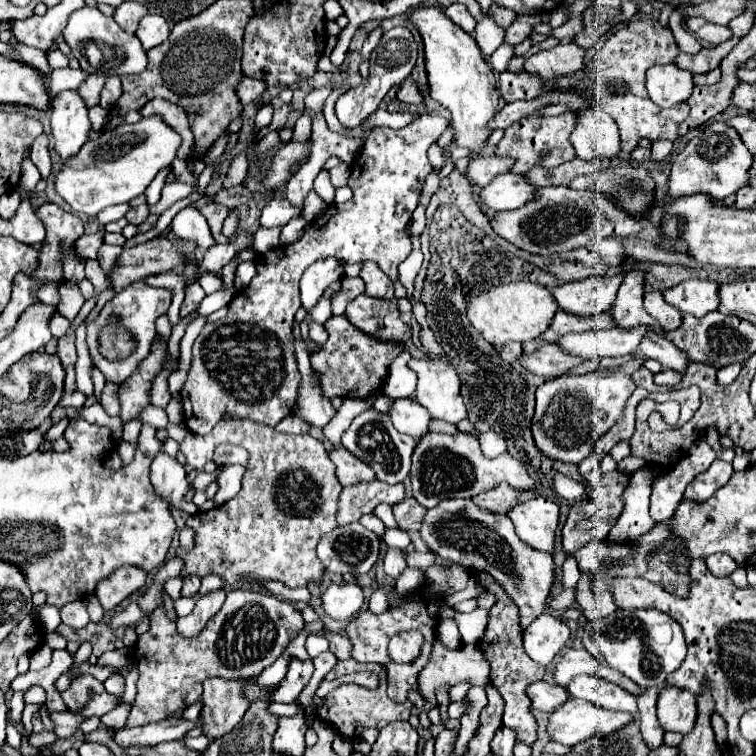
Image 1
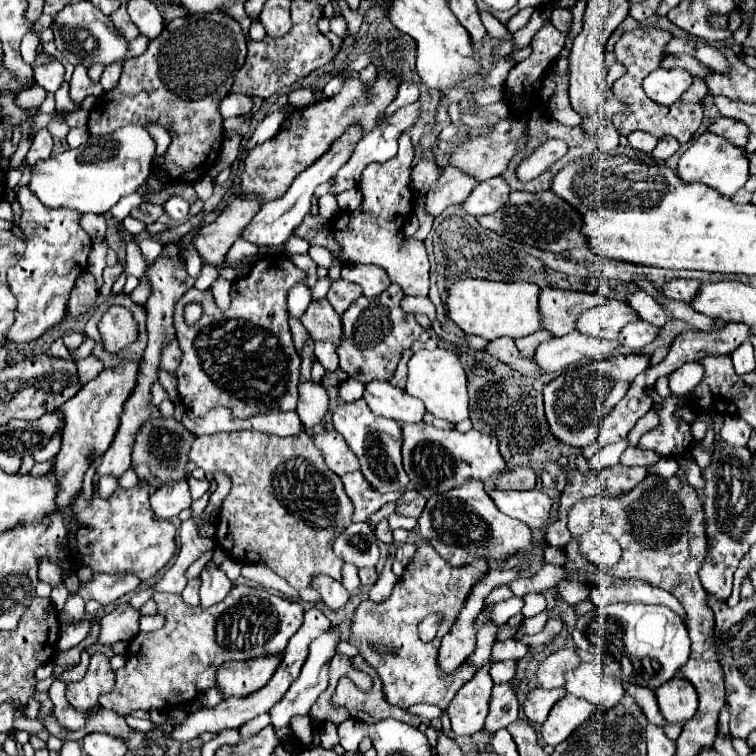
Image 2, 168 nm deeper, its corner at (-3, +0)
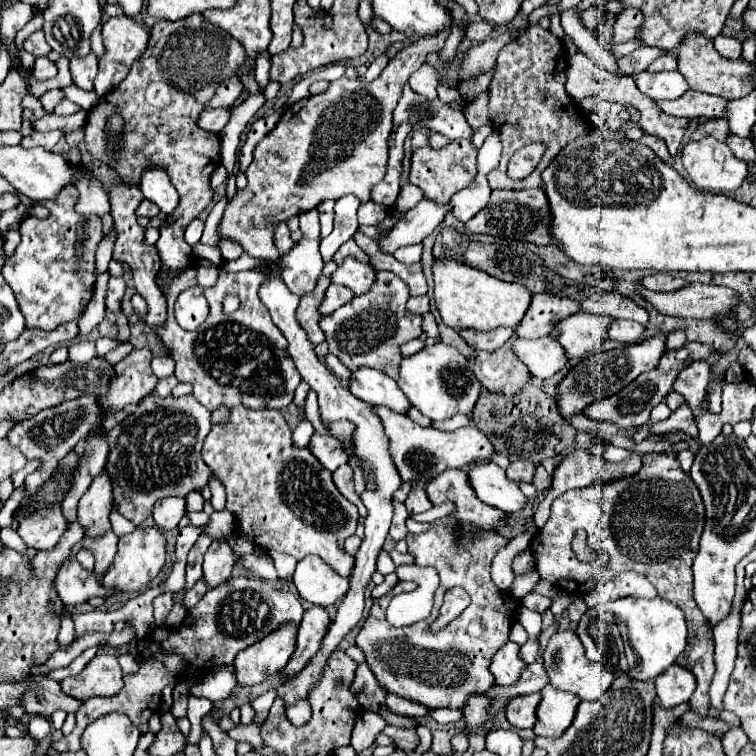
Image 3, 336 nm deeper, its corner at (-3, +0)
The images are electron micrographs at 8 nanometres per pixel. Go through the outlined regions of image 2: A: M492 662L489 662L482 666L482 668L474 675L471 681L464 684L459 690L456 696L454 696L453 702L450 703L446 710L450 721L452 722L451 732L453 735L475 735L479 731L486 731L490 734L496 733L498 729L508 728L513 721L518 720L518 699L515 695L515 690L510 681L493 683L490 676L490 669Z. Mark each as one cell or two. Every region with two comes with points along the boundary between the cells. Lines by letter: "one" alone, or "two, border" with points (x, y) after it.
A: two, border (495, 684), (491, 688), (488, 711), (482, 726), (483, 730)

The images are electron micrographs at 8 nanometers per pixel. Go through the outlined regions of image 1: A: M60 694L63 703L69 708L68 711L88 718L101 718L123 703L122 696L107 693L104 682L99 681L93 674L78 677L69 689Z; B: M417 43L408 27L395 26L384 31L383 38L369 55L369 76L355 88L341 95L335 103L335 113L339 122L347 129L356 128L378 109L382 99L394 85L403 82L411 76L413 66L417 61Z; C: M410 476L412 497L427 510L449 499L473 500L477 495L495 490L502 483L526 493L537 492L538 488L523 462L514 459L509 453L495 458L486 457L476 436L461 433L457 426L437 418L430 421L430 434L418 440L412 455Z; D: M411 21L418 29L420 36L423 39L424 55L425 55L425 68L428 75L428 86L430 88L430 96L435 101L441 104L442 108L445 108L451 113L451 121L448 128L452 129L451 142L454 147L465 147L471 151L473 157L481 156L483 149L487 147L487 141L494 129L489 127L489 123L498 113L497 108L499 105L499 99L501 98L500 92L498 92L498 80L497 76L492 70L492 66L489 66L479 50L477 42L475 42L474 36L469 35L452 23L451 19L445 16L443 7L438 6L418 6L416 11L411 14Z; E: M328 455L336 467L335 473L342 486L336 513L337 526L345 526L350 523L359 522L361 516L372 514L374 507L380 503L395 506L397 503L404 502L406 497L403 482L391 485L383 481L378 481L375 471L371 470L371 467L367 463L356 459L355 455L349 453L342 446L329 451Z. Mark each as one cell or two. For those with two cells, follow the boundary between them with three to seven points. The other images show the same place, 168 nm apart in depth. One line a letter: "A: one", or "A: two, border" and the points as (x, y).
A: two, border (104, 691), (95, 694), (76, 713)
B: one
C: two, border (430, 432), (441, 432), (451, 435), (459, 433)
D: one
E: two, border (375, 479), (360, 481), (357, 484), (342, 488)

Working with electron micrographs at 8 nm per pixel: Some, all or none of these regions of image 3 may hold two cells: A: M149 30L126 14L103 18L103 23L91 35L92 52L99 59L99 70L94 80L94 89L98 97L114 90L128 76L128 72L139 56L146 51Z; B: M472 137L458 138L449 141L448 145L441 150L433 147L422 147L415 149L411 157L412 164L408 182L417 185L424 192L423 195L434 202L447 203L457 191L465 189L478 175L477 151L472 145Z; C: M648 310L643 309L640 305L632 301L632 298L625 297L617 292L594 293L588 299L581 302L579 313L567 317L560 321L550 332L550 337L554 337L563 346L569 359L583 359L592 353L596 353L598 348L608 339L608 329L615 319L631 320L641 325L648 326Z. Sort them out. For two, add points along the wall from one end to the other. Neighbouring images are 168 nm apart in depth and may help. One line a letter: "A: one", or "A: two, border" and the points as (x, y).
A: two, border (101, 26), (100, 36), (104, 52), (99, 60)
B: one
C: two, border (580, 311), (605, 313), (615, 318)

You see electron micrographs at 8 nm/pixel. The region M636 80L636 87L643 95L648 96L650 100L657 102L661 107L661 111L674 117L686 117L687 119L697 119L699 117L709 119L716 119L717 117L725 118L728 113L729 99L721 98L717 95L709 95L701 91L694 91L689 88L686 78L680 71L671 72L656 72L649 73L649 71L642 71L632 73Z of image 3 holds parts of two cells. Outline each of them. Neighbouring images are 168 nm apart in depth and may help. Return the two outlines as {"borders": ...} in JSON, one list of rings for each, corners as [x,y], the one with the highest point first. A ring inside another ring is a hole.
{"borders":[[[[646,70],[631,75],[634,76],[639,91],[654,102],[678,99],[689,89],[686,78],[678,70],[656,73]]],[[[690,88],[678,99],[657,102],[664,113],[691,120],[699,117],[707,120],[717,117],[725,118],[728,113],[728,104],[729,99],[694,91]]]]}

